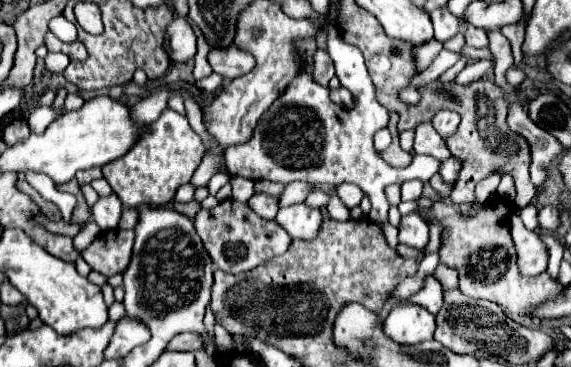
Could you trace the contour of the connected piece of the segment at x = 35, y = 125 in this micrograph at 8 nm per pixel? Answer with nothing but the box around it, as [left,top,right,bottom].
[29,106,65,132]

